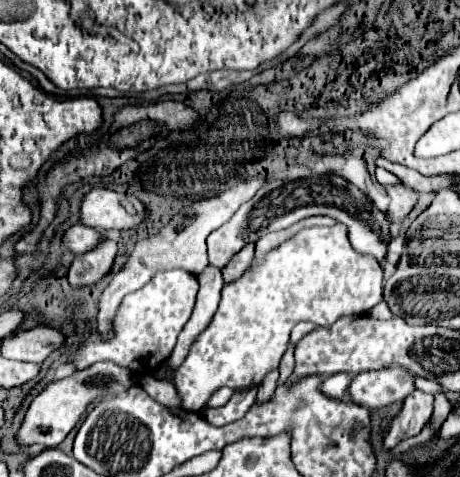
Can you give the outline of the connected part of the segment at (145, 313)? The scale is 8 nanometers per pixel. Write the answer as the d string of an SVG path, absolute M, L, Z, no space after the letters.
M185 269L157 273L145 287L123 299L115 315L115 337L111 341L101 341L95 331L87 331L83 349L71 357L71 363L77 365L77 369L87 369L97 361L113 361L133 373L155 373L157 367L171 355L177 335L191 317L197 287L197 277Z

